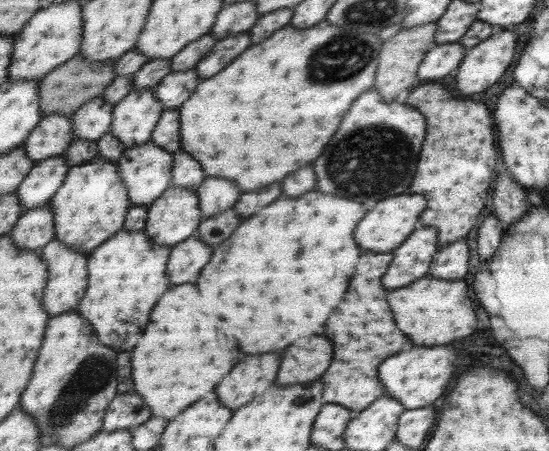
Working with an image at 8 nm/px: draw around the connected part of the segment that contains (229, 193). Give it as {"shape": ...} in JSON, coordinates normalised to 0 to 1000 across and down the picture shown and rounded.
{"shape":[[[373,395],[355,426],[372,486],[424,461],[439,432],[434,417],[408,395]]]}

